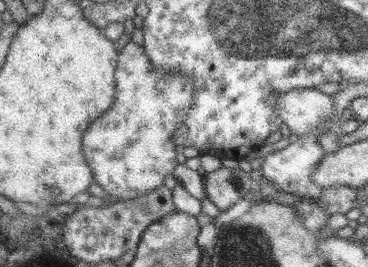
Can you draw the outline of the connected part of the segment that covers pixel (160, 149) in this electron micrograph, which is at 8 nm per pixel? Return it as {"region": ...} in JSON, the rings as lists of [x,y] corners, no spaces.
{"region":[[[131,41],[121,50],[121,54],[117,56],[117,69],[115,69],[115,95],[113,95],[115,101],[101,114],[101,118],[91,122],[91,126],[85,130],[81,138],[85,162],[93,172],[93,184],[105,190],[108,197],[105,201],[111,198],[117,198],[118,201],[131,200],[151,193],[163,185],[163,180],[178,165],[175,156],[179,148],[171,138],[173,130],[185,120],[191,108],[193,92],[195,85],[189,75],[185,73],[159,75],[139,44]]]}

